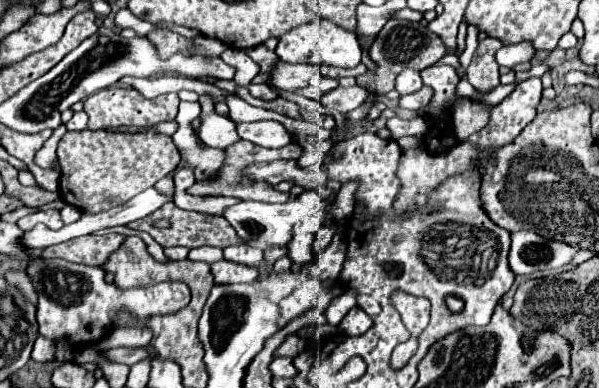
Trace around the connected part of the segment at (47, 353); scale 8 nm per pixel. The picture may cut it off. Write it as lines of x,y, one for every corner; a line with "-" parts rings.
41,335
35,341
31,358
37,362
48,362
55,359
55,346
52,340

